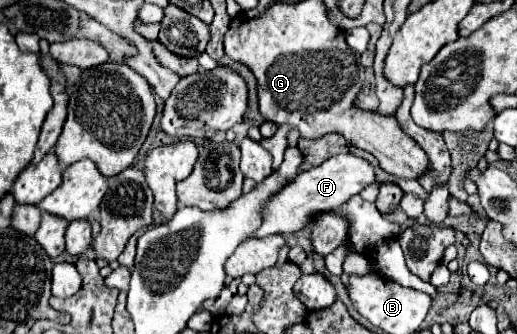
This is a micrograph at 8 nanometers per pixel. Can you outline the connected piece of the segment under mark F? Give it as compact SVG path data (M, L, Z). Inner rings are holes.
M354 154L332 156L330 160L322 162L320 166L312 170L300 172L292 182L288 182L278 194L270 198L270 202L266 204L264 222L260 230L254 232L254 238L298 232L308 226L314 214L342 206L344 200L350 200L350 196L360 194L370 184L376 184L376 172L374 172L374 166L366 158L360 158Z

